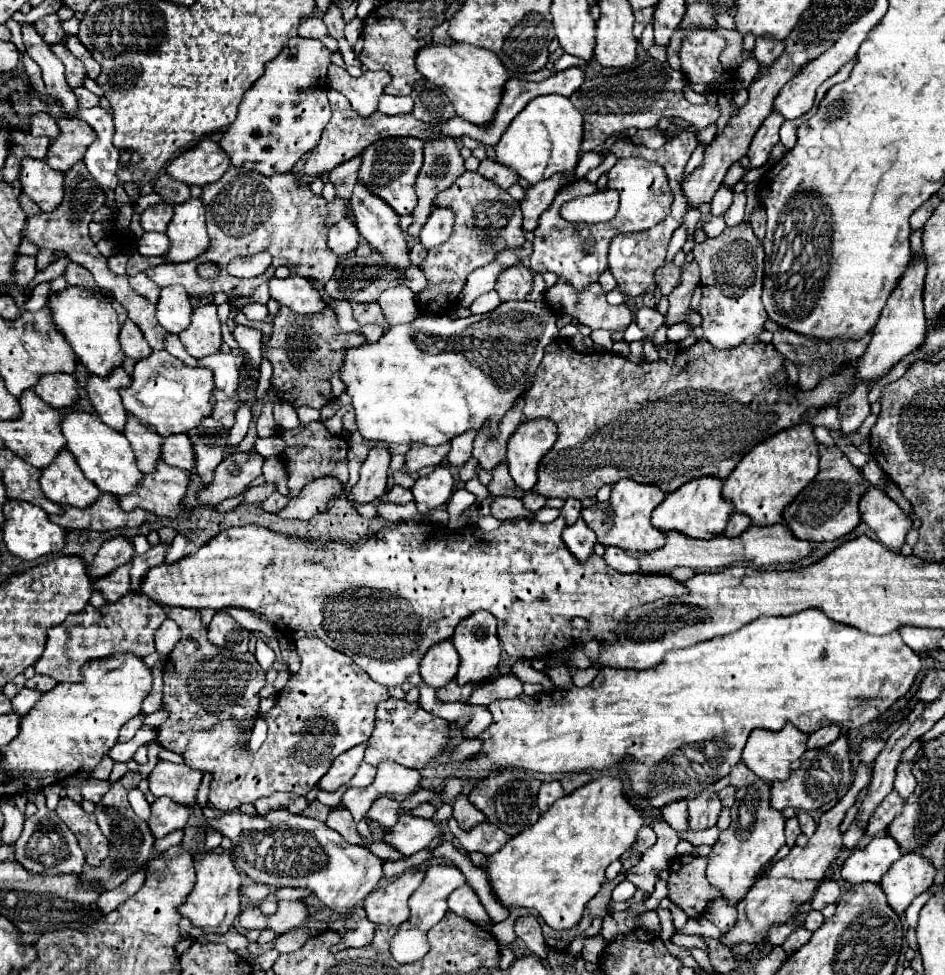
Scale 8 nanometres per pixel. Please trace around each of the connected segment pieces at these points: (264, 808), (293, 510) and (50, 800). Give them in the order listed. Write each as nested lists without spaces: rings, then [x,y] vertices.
[[[274,793],[270,797],[258,799],[254,803],[254,807],[262,815],[266,815],[272,809],[288,809],[292,813],[302,813],[308,807],[308,799],[306,797],[298,797],[294,793]]]
[[[320,477],[318,481],[310,481],[310,485],[306,485],[298,497],[292,497],[290,503],[278,513],[278,517],[282,517],[282,519],[312,519],[314,515],[324,513],[328,509],[328,505],[334,499],[338,499],[340,495],[344,495],[344,485],[338,479],[334,479],[334,477]]]
[[[57,783],[43,789],[43,793],[46,797],[46,805],[49,809],[52,809],[52,811],[54,811],[58,806],[58,802],[60,800],[60,791],[62,788],[63,787]]]

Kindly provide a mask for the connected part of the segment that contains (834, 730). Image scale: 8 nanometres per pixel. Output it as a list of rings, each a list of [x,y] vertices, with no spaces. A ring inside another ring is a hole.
[[[838,725],[822,727],[822,729],[818,729],[816,733],[810,733],[810,737],[808,737],[808,749],[824,747],[824,745],[828,745],[830,741],[834,741],[834,737],[838,737],[838,735],[840,735]]]

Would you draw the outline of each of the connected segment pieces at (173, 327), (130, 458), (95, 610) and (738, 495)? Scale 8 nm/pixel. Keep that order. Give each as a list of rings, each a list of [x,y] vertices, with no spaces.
[[[182,285],[164,287],[156,305],[156,319],[168,333],[180,333],[190,325],[192,305]]]
[[[78,409],[64,413],[60,429],[62,429],[62,435],[66,437],[66,449],[74,455],[82,473],[90,481],[94,481],[100,491],[112,493],[112,495],[124,495],[134,491],[134,487],[142,479],[142,473],[134,463],[134,453],[124,433],[110,429],[96,415],[78,411]]]
[[[128,593],[114,603],[104,603],[102,607],[92,607],[88,603],[80,613],[72,613],[64,623],[50,627],[46,649],[34,669],[36,673],[50,675],[60,683],[74,683],[82,681],[80,667],[90,659],[102,659],[116,653],[134,653],[146,657],[154,653],[154,633],[164,619],[166,613],[162,611],[162,607],[138,593]]]
[[[800,423],[776,433],[746,453],[724,481],[722,495],[734,503],[738,513],[748,515],[754,525],[774,525],[782,519],[784,507],[818,475],[818,457],[814,427],[810,423]]]

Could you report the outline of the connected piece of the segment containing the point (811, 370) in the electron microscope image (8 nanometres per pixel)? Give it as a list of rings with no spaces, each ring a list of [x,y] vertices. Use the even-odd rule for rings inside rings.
[[[766,321],[766,329],[772,331],[772,345],[788,359],[796,365],[798,369],[798,385],[800,389],[812,389],[814,385],[818,385],[820,379],[824,377],[830,377],[832,373],[838,371],[838,367],[842,363],[848,363],[848,361],[856,361],[864,355],[868,343],[870,343],[870,337],[872,333],[866,333],[866,337],[862,337],[862,341],[814,341],[806,335],[798,335],[790,329],[782,329],[782,325],[774,323],[774,321]]]

